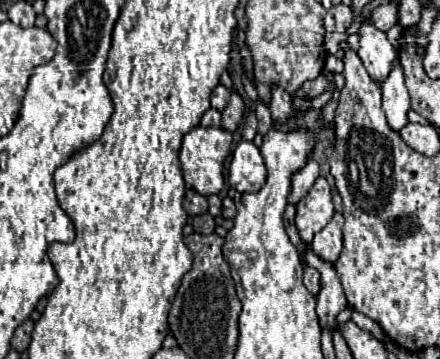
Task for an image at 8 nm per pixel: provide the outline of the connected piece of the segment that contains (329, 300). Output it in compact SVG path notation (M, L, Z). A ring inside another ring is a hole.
M307 247L301 253L301 261L305 267L315 267L321 273L321 291L317 295L317 315L319 315L319 323L323 327L335 329L335 317L339 311L343 311L347 307L347 301L345 301L343 287L339 283L333 263L315 255L311 251L311 247Z

